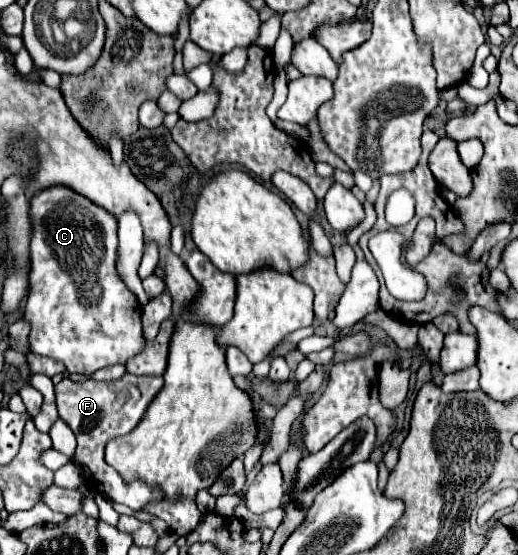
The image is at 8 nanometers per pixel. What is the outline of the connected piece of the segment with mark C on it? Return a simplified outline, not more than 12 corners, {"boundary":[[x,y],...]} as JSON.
{"boundary":[[33,195],[31,351],[71,375],[145,347],[117,219]]}

